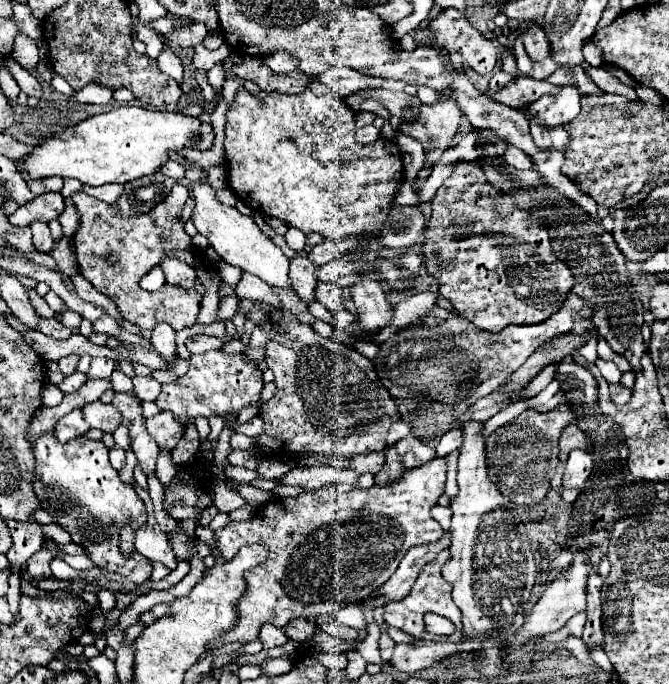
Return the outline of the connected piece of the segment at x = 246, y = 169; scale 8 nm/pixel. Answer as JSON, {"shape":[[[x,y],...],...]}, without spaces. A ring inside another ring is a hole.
{"shape":[[[313,81],[299,95],[283,95],[277,91],[259,91],[253,95],[241,87],[229,103],[225,117],[223,149],[227,159],[227,183],[237,199],[253,211],[277,217],[303,233],[319,233],[333,241],[361,237],[361,233],[371,231],[377,233],[377,229],[385,225],[385,217],[403,183],[401,153],[383,139],[373,145],[359,145],[355,141],[355,111],[327,85]]]}

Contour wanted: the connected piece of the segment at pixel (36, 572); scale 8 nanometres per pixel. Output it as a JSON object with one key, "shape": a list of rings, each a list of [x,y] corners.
{"shape":[[[47,549],[37,551],[29,561],[27,561],[27,571],[35,577],[35,579],[47,579],[51,577],[51,569],[49,569],[49,559],[55,559],[53,553],[49,553]]]}

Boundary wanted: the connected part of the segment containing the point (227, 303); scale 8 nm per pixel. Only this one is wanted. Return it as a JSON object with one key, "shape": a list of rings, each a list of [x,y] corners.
{"shape":[[[226,296],[219,301],[216,321],[227,321],[232,319],[238,310],[239,299],[236,296]]]}

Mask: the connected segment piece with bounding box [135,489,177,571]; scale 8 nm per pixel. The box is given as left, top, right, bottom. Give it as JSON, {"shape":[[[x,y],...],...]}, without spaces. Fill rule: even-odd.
{"shape":[[[137,489],[137,495],[145,503],[147,523],[145,523],[145,527],[137,529],[137,533],[135,533],[135,549],[153,561],[161,561],[165,567],[169,567],[173,571],[177,567],[177,559],[175,559],[175,553],[173,553],[165,533],[159,529],[159,525],[153,517],[153,503],[149,499],[149,493]]]}

